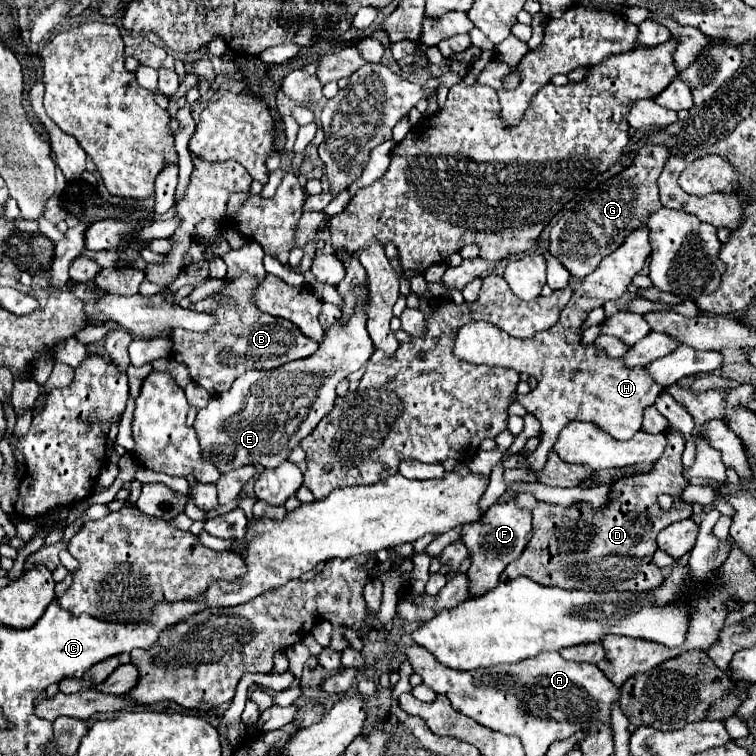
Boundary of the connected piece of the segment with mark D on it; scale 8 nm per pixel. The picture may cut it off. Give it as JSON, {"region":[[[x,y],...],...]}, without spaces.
{"region":[[[669,428],[665,454],[657,460],[657,466],[649,474],[619,478],[617,482],[611,484],[613,490],[619,492],[621,502],[617,502],[617,506],[613,506],[609,514],[593,514],[593,510],[585,510],[585,506],[581,508],[571,506],[569,510],[565,510],[561,506],[541,502],[533,510],[533,538],[525,546],[523,554],[505,568],[505,578],[527,576],[543,586],[557,586],[565,590],[593,590],[593,592],[609,592],[609,590],[647,592],[651,588],[657,588],[665,578],[661,570],[653,564],[653,552],[657,550],[655,538],[665,526],[689,518],[689,506],[677,506],[673,514],[657,514],[657,500],[655,500],[657,494],[681,494],[681,490],[687,486],[681,476],[683,444],[685,444],[683,434]]]}

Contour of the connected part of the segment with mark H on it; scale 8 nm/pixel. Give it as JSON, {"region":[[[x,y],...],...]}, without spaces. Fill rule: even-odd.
{"region":[[[633,230],[625,238],[621,248],[605,256],[589,276],[569,278],[573,296],[563,308],[561,318],[555,326],[537,332],[533,338],[513,338],[495,324],[483,320],[469,322],[459,328],[453,350],[459,360],[471,364],[511,368],[519,374],[523,372],[537,380],[537,388],[530,393],[514,394],[514,401],[522,404],[541,422],[541,444],[533,454],[527,456],[527,466],[531,470],[537,472],[545,466],[547,452],[553,448],[559,430],[571,420],[591,422],[617,440],[629,440],[637,430],[641,430],[641,414],[645,406],[655,402],[657,394],[661,392],[661,386],[657,386],[657,382],[653,382],[653,378],[649,378],[643,368],[625,368],[619,358],[605,358],[605,354],[601,354],[601,350],[597,350],[593,344],[583,346],[581,336],[577,336],[577,330],[593,308],[603,306],[607,300],[617,300],[627,290],[631,278],[639,274],[649,254],[649,230]]]}

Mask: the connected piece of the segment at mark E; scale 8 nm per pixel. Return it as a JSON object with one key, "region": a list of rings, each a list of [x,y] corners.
{"region":[[[367,280],[353,286],[351,294],[357,300],[353,314],[347,320],[339,318],[325,330],[323,342],[313,356],[273,370],[247,370],[227,392],[211,396],[209,404],[199,410],[195,428],[201,438],[201,448],[205,450],[205,458],[215,462],[221,472],[247,464],[275,468],[285,462],[289,452],[329,414],[337,398],[337,384],[367,364],[375,352],[365,328],[369,310]]]}

